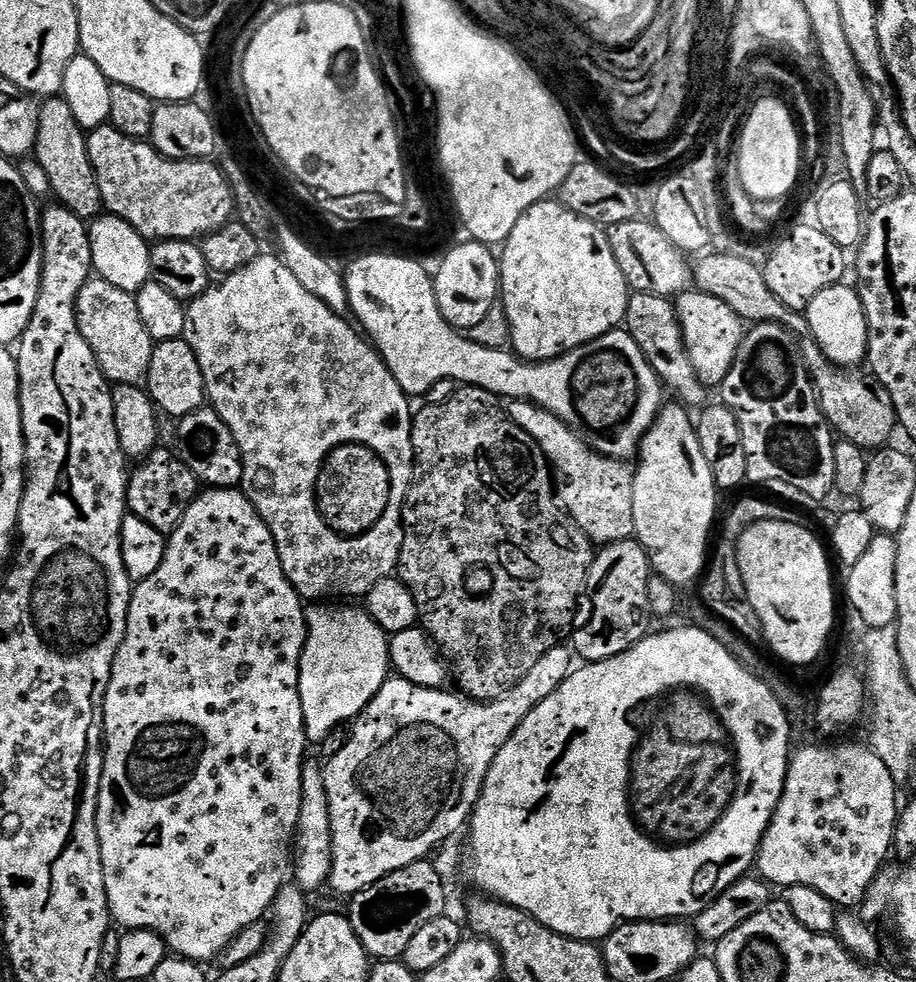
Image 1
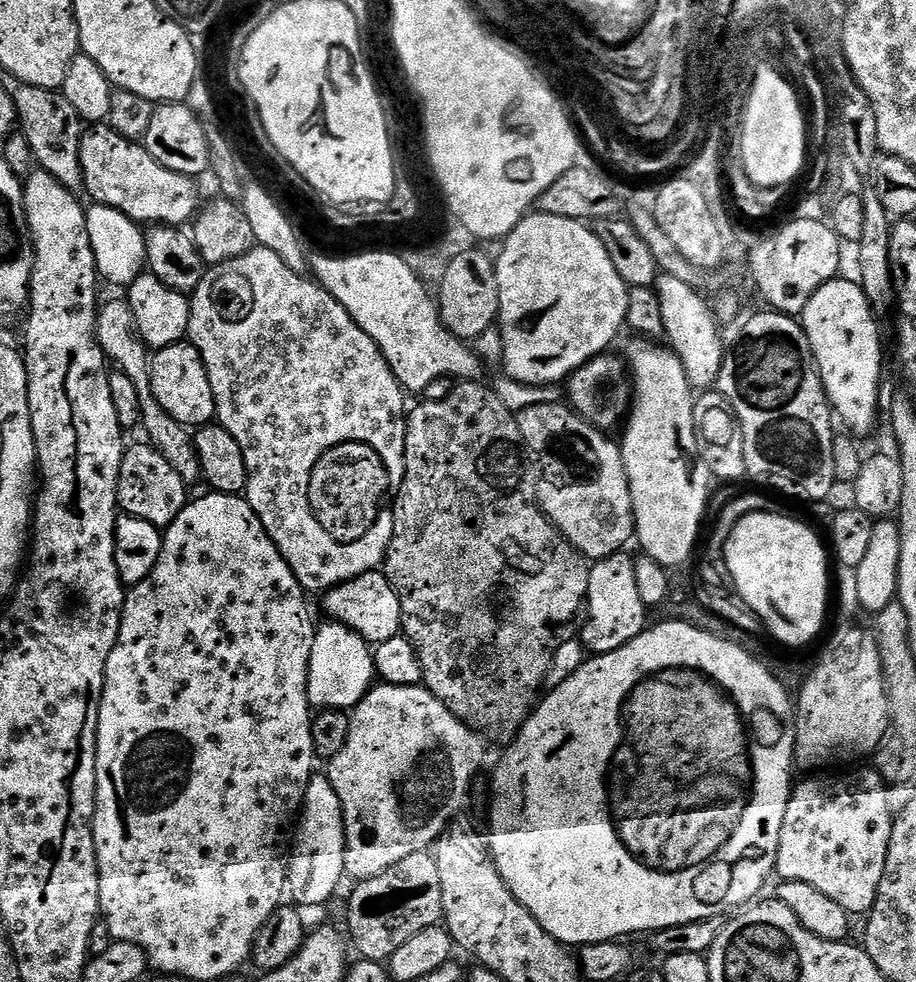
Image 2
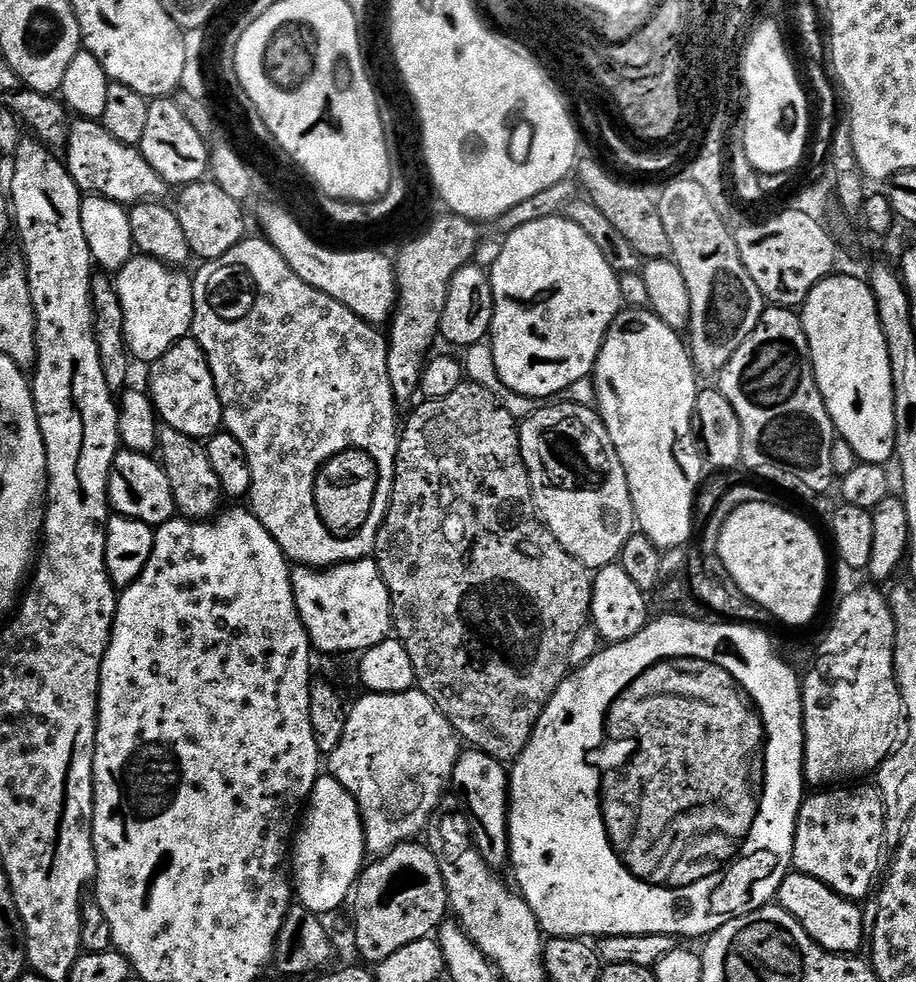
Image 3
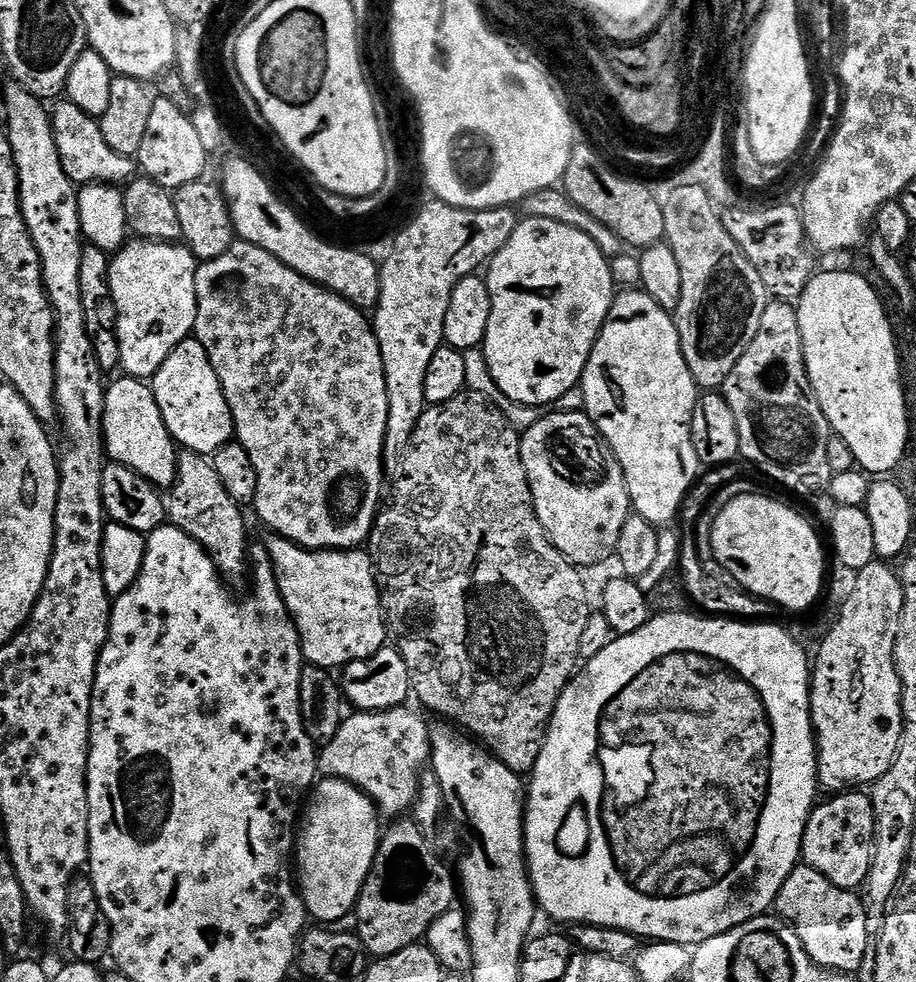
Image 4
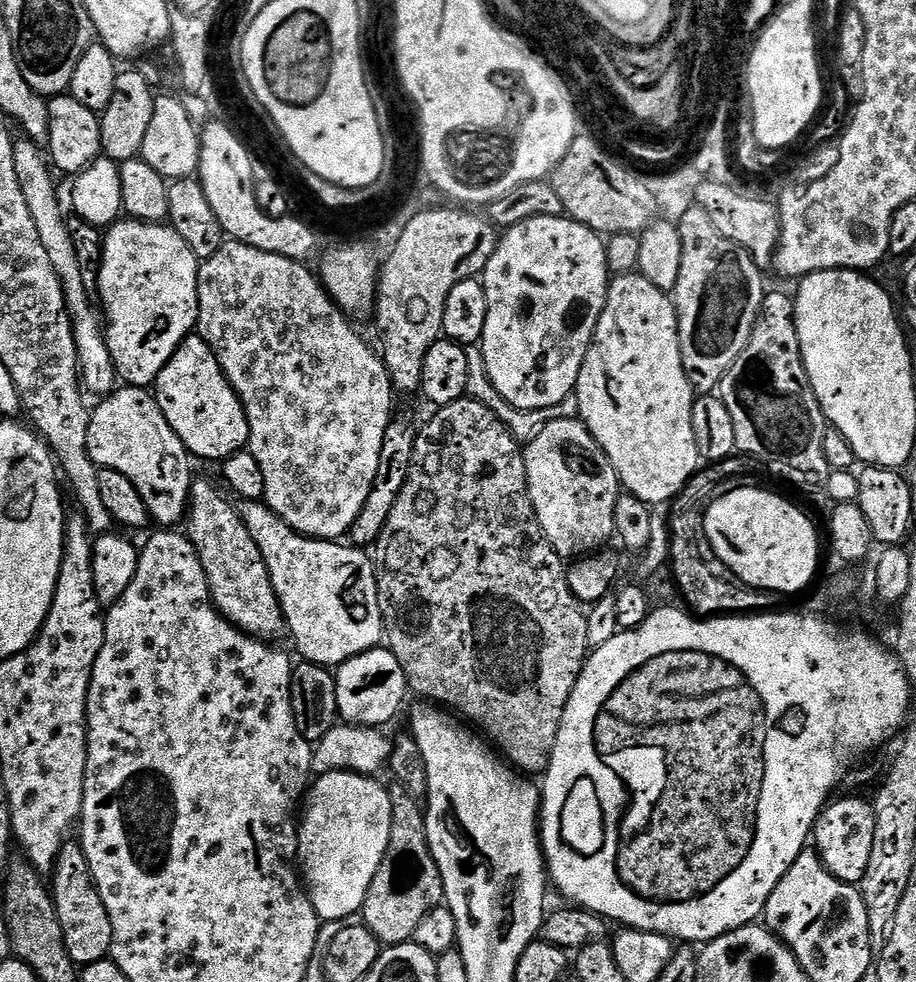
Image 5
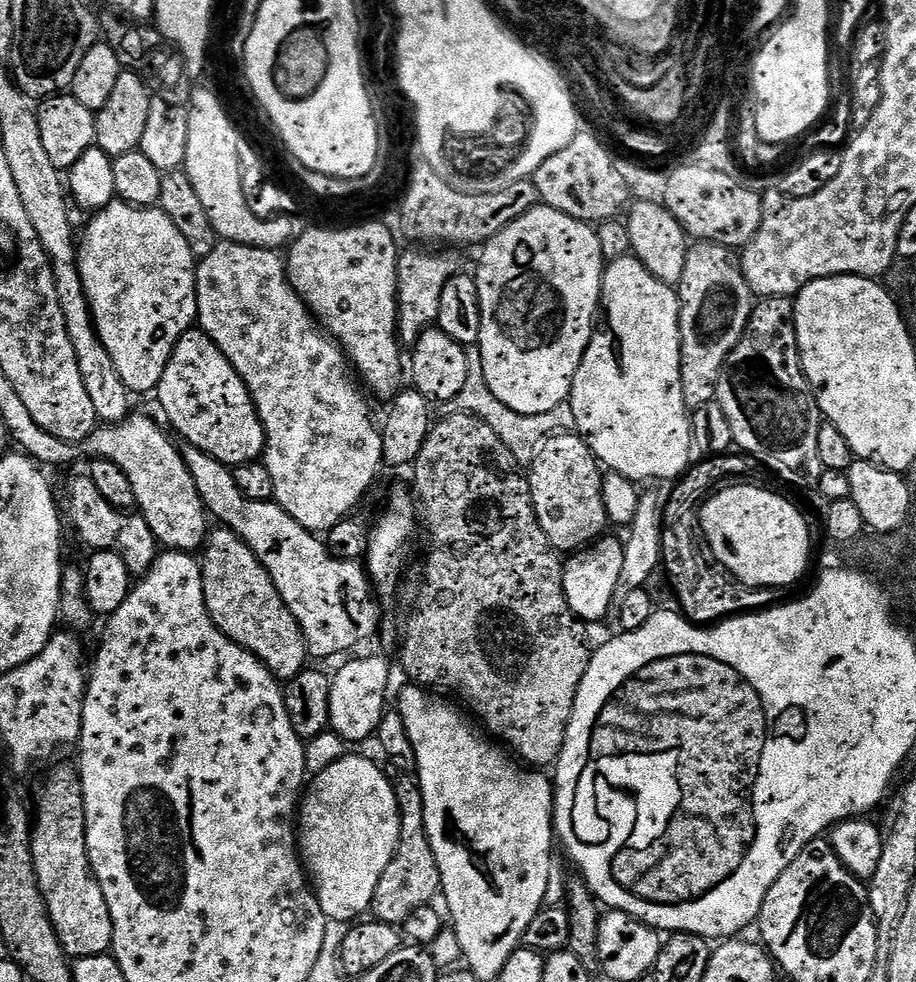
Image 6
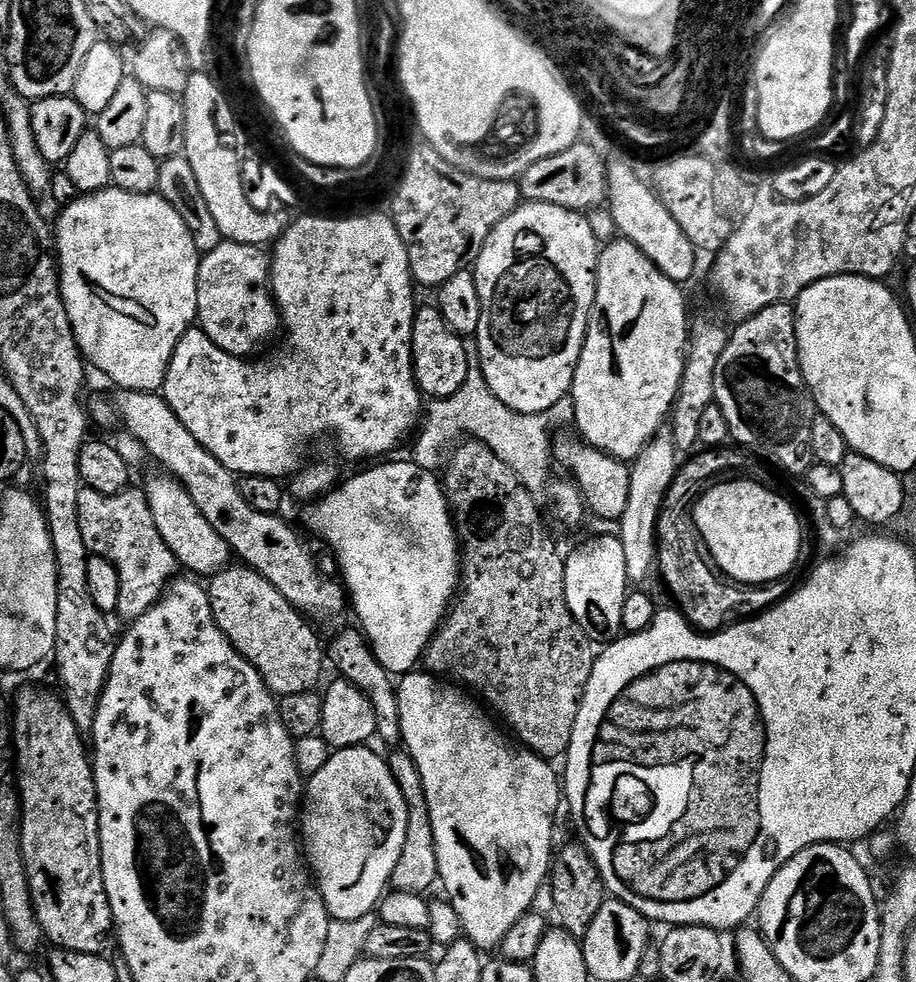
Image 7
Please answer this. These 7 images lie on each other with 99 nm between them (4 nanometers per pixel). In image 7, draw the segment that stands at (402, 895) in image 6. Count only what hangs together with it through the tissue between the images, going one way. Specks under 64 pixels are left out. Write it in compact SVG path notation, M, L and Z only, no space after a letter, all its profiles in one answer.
M389 751L386 759L390 766L390 774L394 774L394 782L398 782L398 790L402 790L402 798L406 802L408 811L406 843L402 845L402 858L398 858L398 866L394 866L391 887L398 892L428 894L432 887L437 887L440 871L438 870L438 850L434 842L434 822L430 818L430 806L426 802L426 786L422 782L422 774L414 758L408 751Z

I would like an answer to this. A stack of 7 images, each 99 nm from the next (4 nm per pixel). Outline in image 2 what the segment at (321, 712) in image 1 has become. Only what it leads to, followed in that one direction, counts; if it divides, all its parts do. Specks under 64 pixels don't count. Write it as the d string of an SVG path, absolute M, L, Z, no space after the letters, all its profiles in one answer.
M324 622L317 627L314 650L310 650L308 667L308 703L313 709L338 708L351 710L373 687L376 662L368 641L345 624Z

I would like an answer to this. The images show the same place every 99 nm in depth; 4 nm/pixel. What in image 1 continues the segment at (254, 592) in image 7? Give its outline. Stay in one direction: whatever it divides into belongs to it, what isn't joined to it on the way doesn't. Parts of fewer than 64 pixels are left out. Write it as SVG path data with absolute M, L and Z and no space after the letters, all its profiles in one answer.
M89 279L86 286L79 292L76 303L76 317L78 318L79 332L86 339L87 345L93 350L96 361L107 379L114 384L143 385L147 379L150 360L153 358L155 341L146 326L142 325L142 318L138 311L135 295L131 292L119 290L105 280Z

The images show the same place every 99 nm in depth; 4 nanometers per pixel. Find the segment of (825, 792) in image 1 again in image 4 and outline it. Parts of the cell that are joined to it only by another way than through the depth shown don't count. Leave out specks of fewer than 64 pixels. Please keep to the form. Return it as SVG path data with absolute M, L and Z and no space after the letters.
M845 790L833 795L830 799L833 800L828 800L825 804L817 803L808 815L806 830L802 834L800 854L807 867L818 870L818 874L822 874L827 880L834 882L834 886L856 890L863 885L866 874L870 874L872 851L876 848L876 815L872 798L864 790Z

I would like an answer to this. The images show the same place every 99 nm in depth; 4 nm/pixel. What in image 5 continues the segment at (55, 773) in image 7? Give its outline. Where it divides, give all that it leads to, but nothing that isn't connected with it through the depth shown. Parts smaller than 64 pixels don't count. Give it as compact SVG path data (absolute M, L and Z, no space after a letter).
M66 842L62 846L50 873L50 891L58 922L62 926L66 950L73 962L77 966L83 966L109 959L112 951L110 918L106 914L106 906L98 894L96 883L92 881L92 871L79 843Z

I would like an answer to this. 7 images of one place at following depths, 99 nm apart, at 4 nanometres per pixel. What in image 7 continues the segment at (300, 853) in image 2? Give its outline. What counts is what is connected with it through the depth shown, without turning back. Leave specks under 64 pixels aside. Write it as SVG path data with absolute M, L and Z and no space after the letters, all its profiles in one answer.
M361 746L333 751L326 766L322 766L318 774L307 777L302 797L302 848L314 883L333 920L354 920L377 911L389 891L394 866L398 866L402 845L406 843L408 811L402 790L398 790L398 782L394 782L394 774L390 774L387 759L370 749Z

